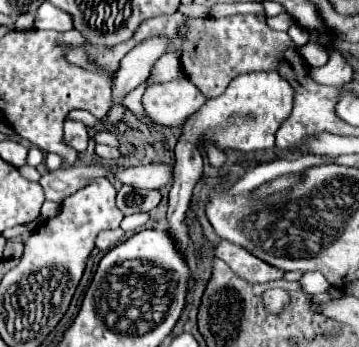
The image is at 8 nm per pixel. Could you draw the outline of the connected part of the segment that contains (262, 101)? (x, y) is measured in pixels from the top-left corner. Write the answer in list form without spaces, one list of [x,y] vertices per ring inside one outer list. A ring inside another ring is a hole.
[[[276,70],[268,72],[250,72],[240,74],[228,84],[228,88],[216,96],[208,98],[204,102],[204,108],[200,108],[196,114],[192,114],[184,128],[182,136],[176,144],[176,162],[174,162],[174,182],[170,190],[170,202],[168,202],[168,230],[172,232],[174,240],[182,248],[182,252],[188,248],[188,230],[184,226],[184,214],[190,208],[192,190],[196,182],[202,178],[202,144],[212,142],[216,146],[226,148],[224,144],[232,138],[232,150],[242,152],[256,152],[256,150],[272,150],[274,148],[274,134],[280,128],[280,124],[290,116],[294,106],[294,88],[290,82],[280,76]]]

